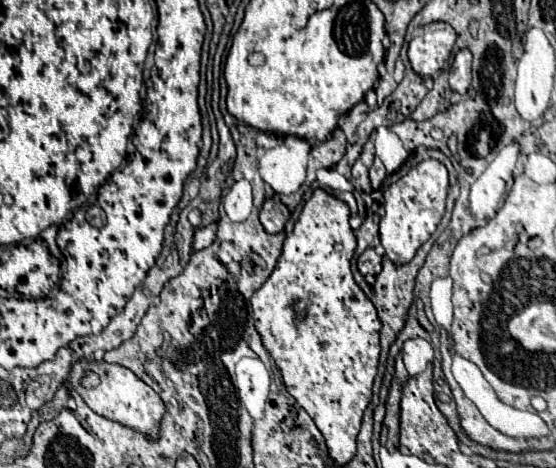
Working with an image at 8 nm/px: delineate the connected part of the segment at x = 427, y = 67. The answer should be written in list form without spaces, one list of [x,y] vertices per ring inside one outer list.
[[[449,23],[423,25],[419,35],[411,39],[407,51],[413,71],[421,77],[433,77],[439,73],[451,55],[455,39],[457,33]]]

